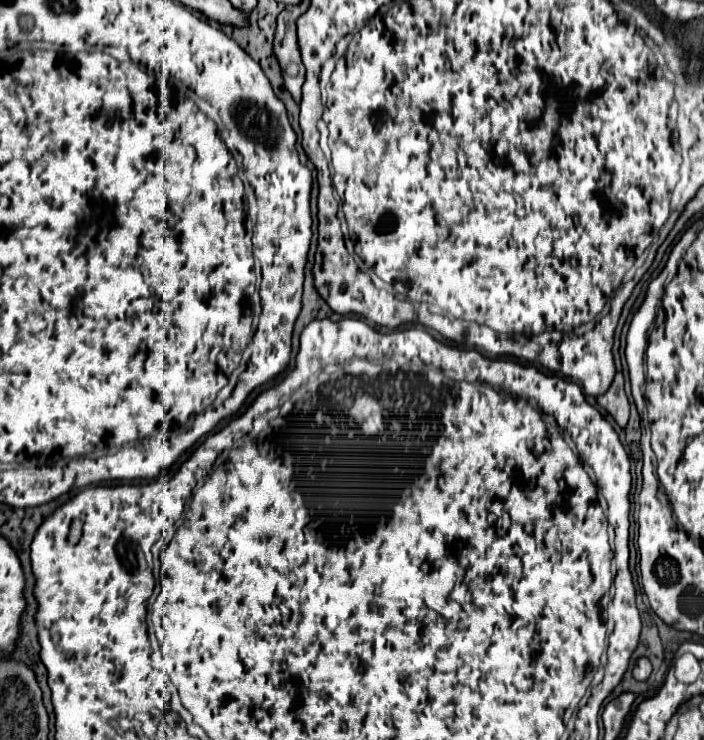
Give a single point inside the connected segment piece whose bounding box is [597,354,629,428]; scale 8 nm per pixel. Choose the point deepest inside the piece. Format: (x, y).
(615, 402)

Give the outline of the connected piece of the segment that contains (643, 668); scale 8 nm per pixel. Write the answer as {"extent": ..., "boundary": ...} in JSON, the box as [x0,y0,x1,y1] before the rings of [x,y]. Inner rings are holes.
{"extent":[633,658,651,682],"boundary":[[[639,658],[633,668],[633,678],[639,682],[645,682],[651,676],[651,662],[647,658]]]}

